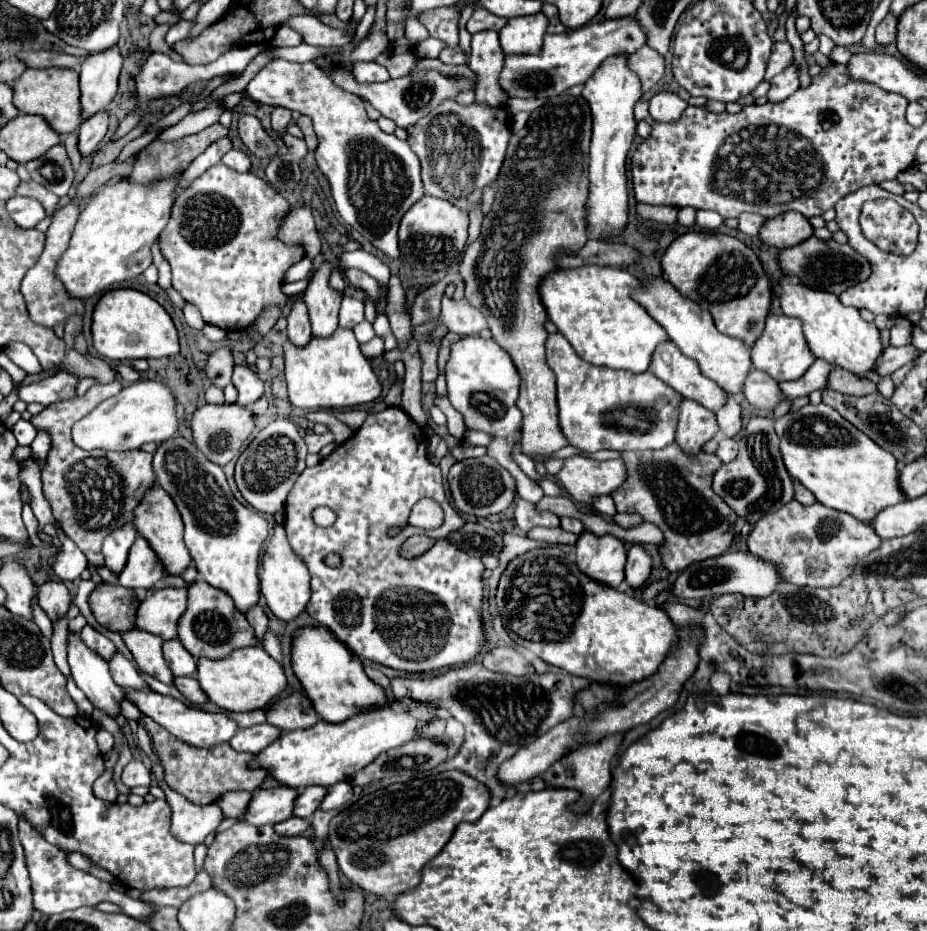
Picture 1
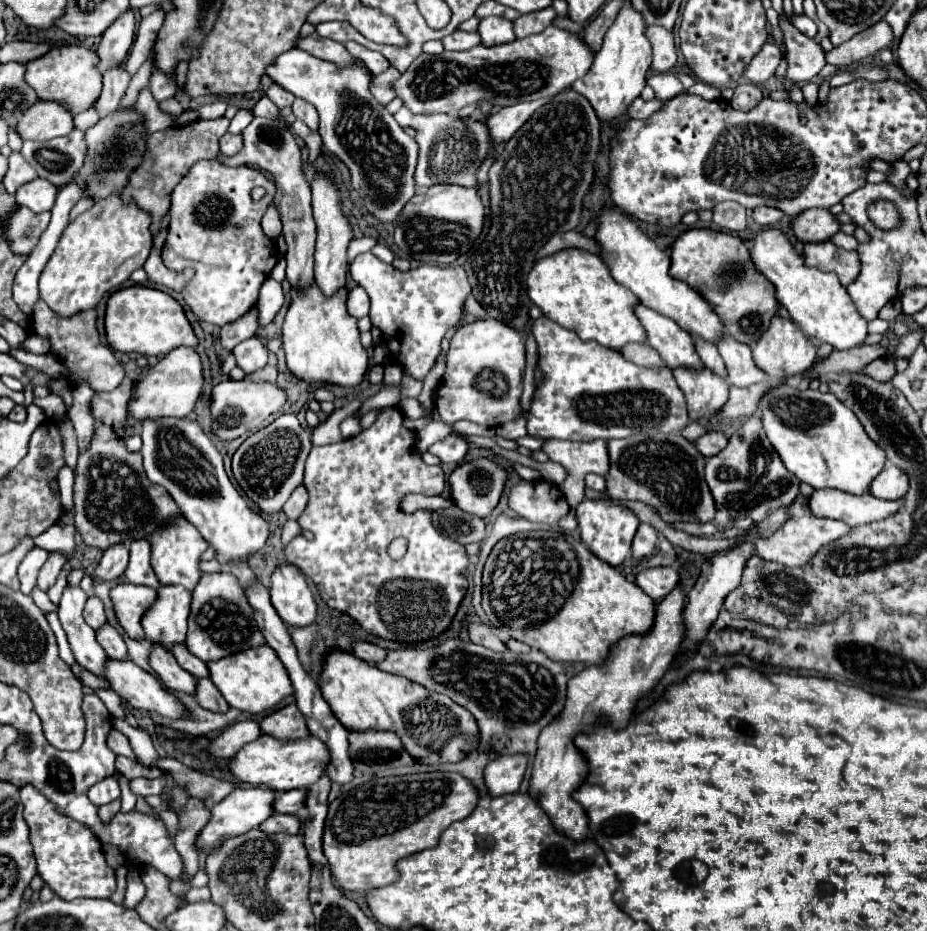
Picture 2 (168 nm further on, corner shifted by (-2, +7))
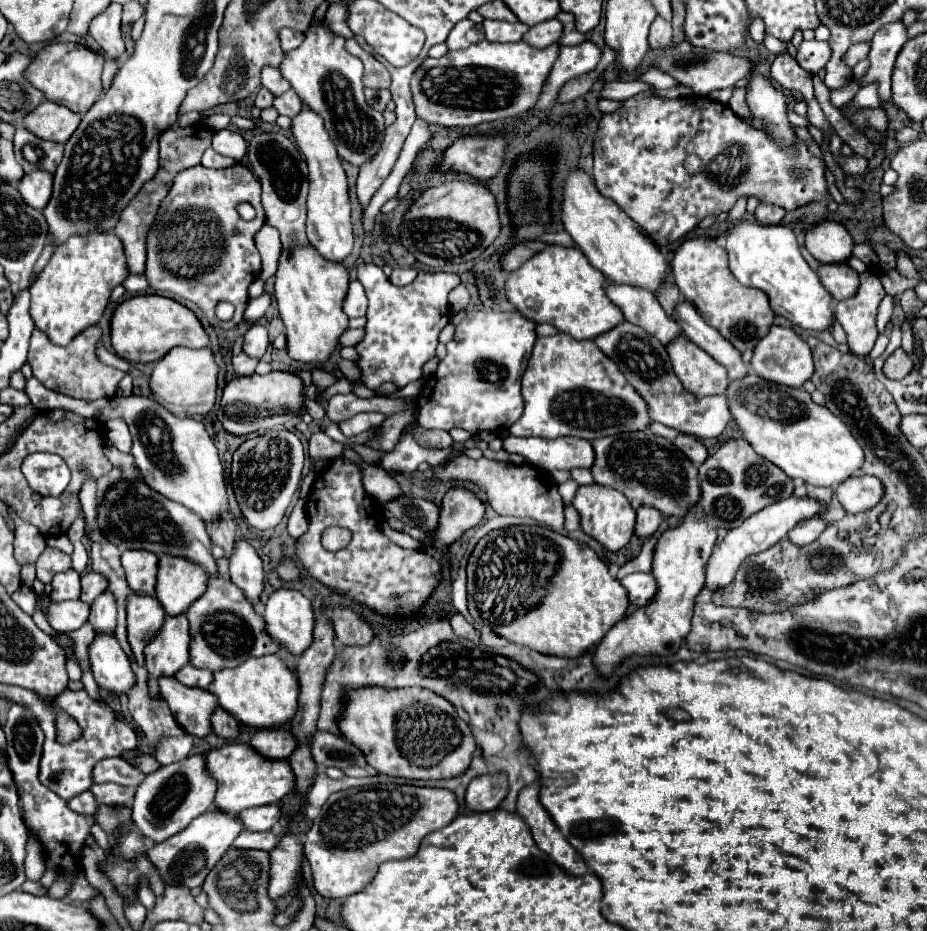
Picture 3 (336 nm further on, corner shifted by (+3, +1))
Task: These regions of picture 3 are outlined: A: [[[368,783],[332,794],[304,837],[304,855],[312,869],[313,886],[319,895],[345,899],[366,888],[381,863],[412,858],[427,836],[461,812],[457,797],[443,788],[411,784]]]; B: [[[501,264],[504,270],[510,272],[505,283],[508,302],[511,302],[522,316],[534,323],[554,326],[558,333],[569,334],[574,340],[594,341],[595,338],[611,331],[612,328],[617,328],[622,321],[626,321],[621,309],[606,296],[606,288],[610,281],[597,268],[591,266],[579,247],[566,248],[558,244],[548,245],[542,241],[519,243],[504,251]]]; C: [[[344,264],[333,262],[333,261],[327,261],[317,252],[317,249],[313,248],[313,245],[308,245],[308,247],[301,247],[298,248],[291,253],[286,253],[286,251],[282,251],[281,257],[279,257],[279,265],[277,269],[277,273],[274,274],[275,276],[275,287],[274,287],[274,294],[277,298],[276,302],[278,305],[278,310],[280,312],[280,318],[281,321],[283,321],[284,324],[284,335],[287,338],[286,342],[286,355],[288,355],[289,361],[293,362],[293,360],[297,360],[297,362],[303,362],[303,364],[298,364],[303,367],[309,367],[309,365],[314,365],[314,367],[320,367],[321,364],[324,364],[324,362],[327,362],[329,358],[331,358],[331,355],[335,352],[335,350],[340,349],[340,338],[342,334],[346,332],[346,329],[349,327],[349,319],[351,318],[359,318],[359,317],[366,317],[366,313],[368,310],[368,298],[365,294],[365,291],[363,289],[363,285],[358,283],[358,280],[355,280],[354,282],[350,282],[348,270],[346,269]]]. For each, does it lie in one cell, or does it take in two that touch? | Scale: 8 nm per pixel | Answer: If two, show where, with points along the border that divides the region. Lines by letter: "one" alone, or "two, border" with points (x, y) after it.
A: one
B: two, border (548, 245), (529, 258), (510, 273)
C: two, border (350, 282), (343, 302), (343, 310), (350, 318)

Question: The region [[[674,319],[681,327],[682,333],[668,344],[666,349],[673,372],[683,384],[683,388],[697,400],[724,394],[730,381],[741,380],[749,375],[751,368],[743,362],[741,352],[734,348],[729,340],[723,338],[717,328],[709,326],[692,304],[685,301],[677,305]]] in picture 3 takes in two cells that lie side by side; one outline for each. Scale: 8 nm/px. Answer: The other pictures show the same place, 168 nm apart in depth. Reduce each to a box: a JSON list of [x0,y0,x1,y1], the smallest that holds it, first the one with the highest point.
[[674,301,751,381],[666,334,730,400]]

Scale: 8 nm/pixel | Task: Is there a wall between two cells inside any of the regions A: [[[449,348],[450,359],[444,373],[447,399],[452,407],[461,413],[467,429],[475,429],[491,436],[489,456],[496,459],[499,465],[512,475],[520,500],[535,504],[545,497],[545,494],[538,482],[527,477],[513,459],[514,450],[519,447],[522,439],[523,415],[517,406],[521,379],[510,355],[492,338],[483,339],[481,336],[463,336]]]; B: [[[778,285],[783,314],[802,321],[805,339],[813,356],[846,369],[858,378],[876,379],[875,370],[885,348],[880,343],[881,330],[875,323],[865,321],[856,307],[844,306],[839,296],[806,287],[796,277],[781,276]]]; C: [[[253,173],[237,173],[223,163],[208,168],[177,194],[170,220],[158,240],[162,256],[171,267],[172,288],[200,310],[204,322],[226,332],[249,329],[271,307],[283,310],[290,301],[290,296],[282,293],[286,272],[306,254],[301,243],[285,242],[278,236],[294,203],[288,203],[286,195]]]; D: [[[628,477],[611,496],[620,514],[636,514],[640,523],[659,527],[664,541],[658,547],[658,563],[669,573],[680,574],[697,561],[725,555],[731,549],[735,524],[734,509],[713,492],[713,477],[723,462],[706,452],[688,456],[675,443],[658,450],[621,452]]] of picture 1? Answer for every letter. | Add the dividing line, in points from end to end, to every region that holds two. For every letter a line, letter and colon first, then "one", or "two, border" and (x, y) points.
A: one
B: one
C: one
D: one

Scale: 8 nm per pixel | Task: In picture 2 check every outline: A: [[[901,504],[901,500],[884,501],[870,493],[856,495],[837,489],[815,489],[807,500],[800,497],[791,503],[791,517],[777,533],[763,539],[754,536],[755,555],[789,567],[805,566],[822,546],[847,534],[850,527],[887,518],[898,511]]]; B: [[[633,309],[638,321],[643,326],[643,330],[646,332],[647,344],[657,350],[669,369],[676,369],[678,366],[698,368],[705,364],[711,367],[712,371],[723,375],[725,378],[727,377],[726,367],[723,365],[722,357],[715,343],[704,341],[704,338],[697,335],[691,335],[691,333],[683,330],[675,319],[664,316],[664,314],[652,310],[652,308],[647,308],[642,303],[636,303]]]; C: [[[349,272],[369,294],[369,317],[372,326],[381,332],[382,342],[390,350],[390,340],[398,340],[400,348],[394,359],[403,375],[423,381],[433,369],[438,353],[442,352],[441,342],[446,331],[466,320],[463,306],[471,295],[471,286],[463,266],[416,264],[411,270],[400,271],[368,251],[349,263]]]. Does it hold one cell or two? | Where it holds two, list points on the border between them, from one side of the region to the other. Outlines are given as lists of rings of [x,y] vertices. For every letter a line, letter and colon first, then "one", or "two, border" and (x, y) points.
A: two, border (806, 500), (807, 508), (811, 513), (818, 517), (841, 520), (849, 527)
B: two, border (691, 335), (695, 353), (703, 364)
C: one

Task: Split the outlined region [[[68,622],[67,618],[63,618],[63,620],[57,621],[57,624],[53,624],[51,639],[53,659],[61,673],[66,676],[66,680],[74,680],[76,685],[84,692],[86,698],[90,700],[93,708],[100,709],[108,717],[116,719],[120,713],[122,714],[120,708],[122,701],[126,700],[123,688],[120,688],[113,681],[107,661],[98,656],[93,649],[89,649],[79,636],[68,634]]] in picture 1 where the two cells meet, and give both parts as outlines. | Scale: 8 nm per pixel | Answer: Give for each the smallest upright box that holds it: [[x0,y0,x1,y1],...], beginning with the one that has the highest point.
[[51,618,72,680],[67,635,126,719]]

